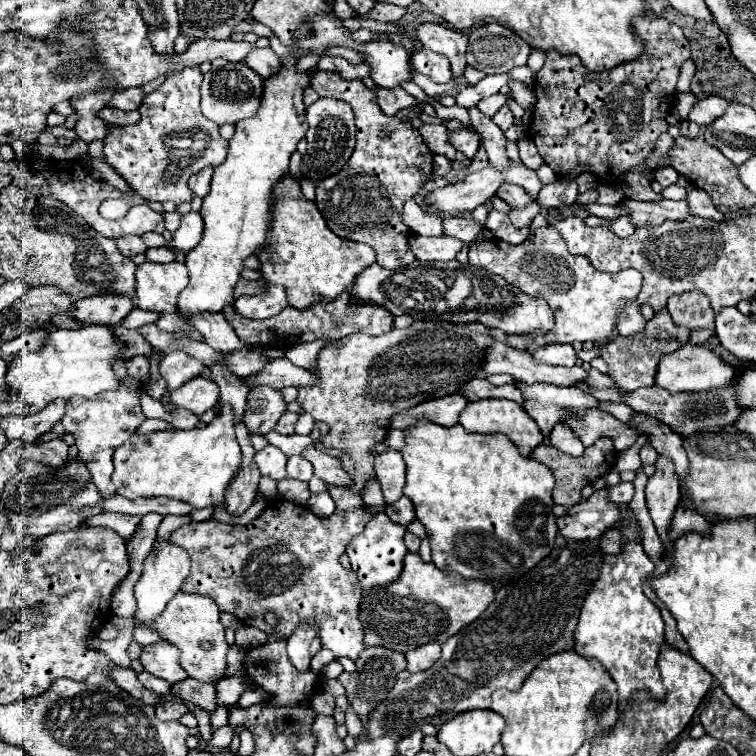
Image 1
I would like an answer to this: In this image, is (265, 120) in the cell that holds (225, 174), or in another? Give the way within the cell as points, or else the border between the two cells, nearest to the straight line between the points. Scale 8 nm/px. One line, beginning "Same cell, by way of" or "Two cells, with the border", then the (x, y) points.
Same cell, by way of (235, 166)

